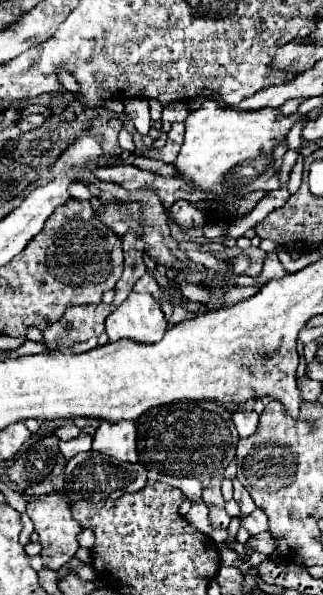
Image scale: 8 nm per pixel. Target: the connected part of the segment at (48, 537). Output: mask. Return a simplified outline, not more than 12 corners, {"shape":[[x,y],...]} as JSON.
{"shape":[[60,494],[28,502],[44,566],[58,570],[80,548],[82,526]]}

